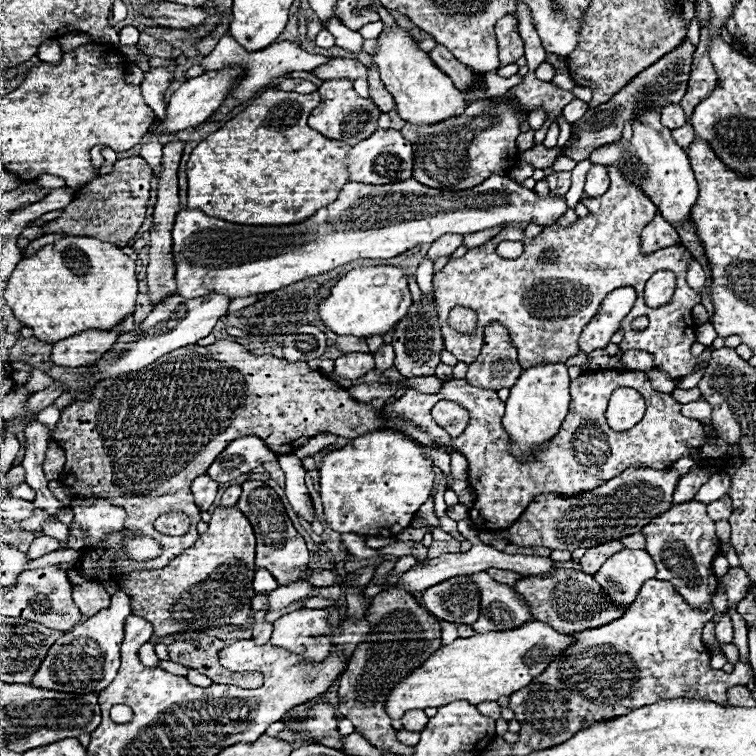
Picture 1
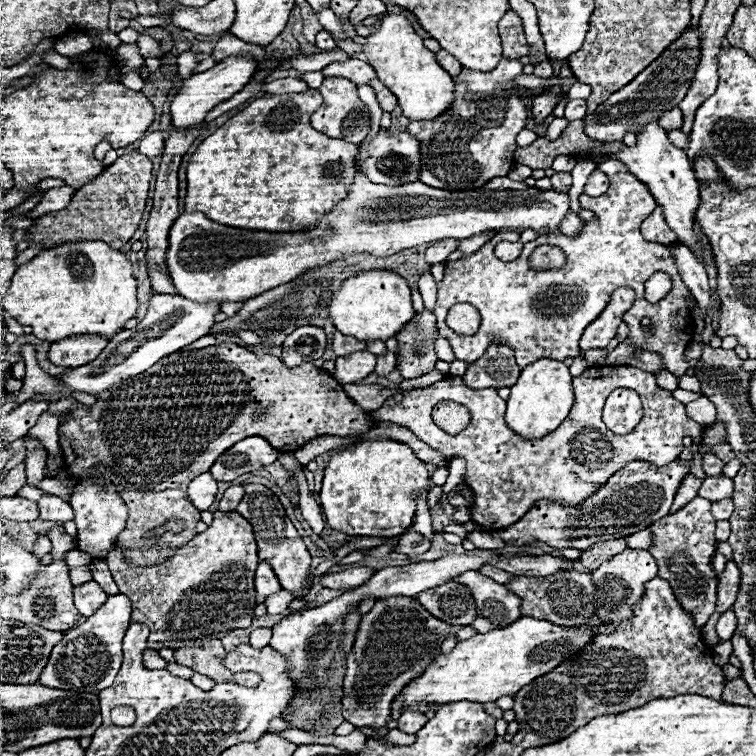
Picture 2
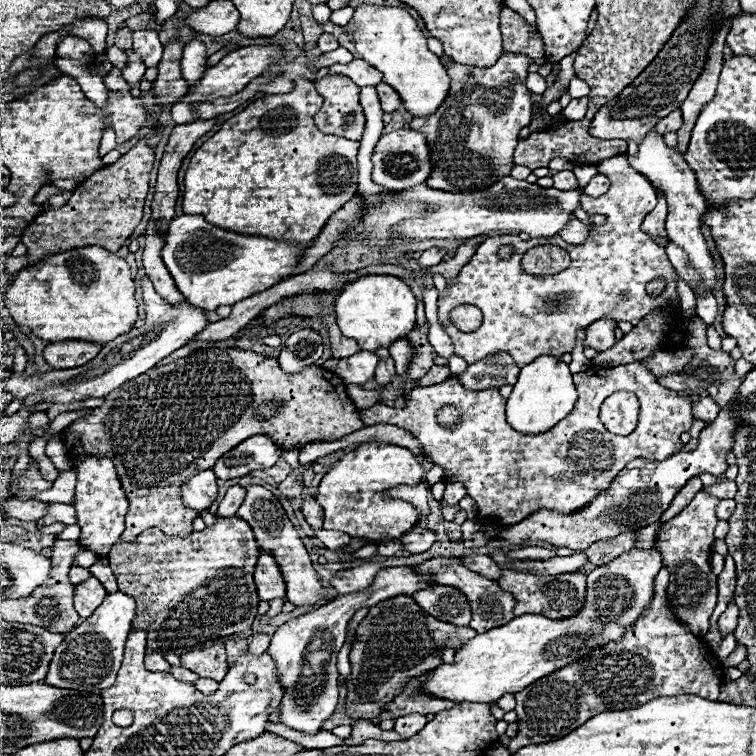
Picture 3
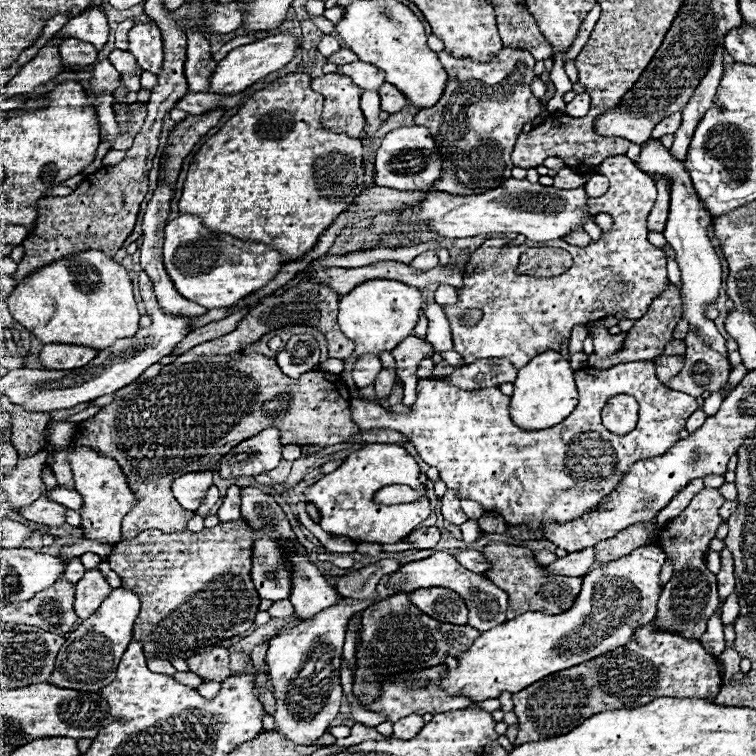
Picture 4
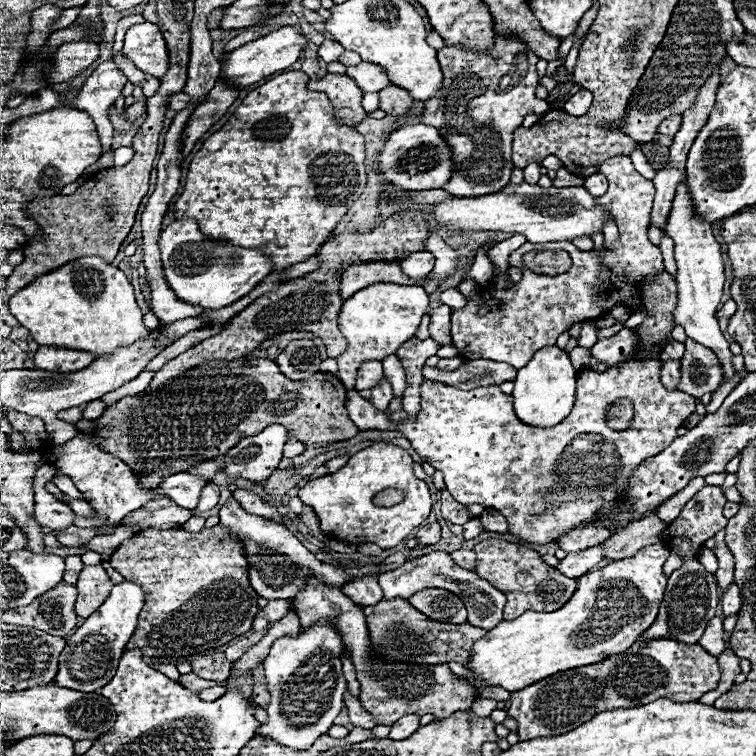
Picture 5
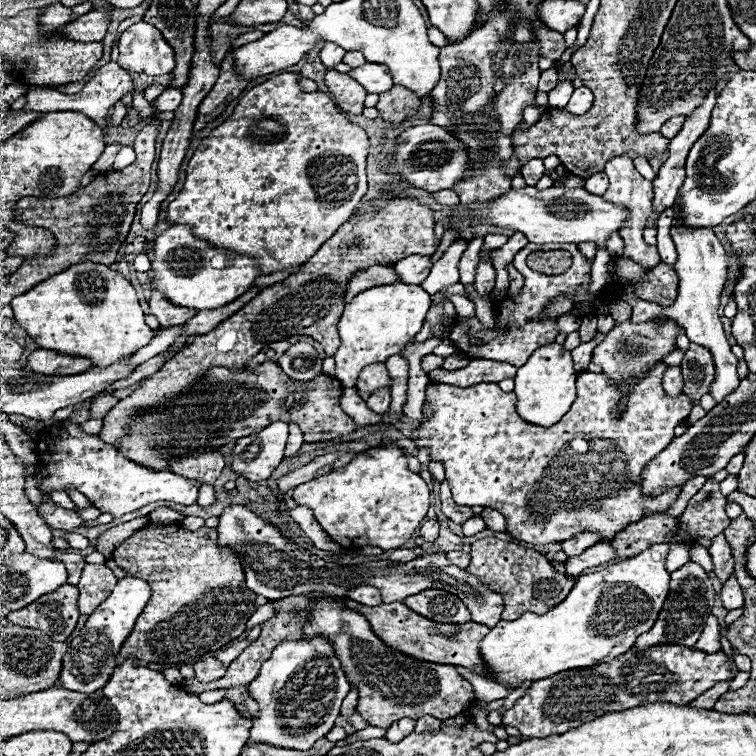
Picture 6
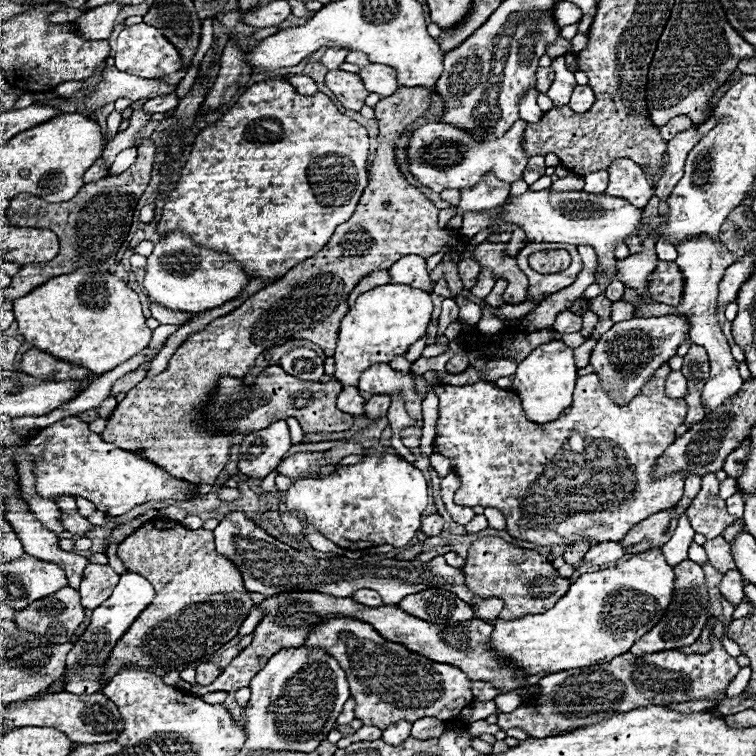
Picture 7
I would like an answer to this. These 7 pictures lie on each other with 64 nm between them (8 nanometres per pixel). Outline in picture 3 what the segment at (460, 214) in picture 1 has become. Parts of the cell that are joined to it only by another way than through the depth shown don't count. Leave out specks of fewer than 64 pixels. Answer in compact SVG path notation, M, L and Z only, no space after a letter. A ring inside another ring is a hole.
M358 154L358 192L364 196L370 210L362 222L348 230L352 238L366 234L372 246L386 248L388 240L426 240L426 238L474 238L488 234L490 230L516 230L530 238L550 238L560 234L564 226L574 218L574 208L580 204L582 190L556 190L528 184L526 180L502 178L488 190L454 194L428 186L414 186L398 196L386 196L386 188L372 182L372 154ZM198 214L174 218L166 230L166 246L162 248L164 264L182 296L204 310L232 306L252 294L268 290L290 274L302 254L304 248L294 250L292 246L286 246L286 242L234 234L218 226L210 226Z

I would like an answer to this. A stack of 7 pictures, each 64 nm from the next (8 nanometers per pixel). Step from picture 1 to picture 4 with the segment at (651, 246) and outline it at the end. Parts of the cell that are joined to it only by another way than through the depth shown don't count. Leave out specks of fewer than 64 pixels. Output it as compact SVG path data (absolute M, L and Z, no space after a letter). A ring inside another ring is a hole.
M656 178L656 186L658 186L658 198L656 198L654 208L648 216L648 230L662 232L666 218L668 218L668 206L670 206L670 180Z

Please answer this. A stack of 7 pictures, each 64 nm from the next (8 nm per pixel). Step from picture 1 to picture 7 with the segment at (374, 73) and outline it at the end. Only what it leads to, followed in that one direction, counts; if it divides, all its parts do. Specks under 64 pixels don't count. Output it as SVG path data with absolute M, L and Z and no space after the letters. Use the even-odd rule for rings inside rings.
M402 86L394 98L382 98L374 106L380 130L378 148L370 162L368 186L362 192L352 218L336 228L326 248L314 258L294 266L284 278L262 288L236 310L210 322L204 330L190 334L176 348L164 372L154 378L144 378L116 406L108 418L106 430L100 434L106 442L142 454L142 458L154 462L164 472L174 474L174 478L192 484L214 484L232 454L232 434L208 426L204 414L218 380L224 374L244 378L264 350L280 346L286 340L310 340L318 344L326 356L332 356L340 322L350 310L346 302L348 294L364 276L388 270L404 254L428 258L448 246L442 262L452 260L458 266L464 252L470 252L474 260L486 260L478 262L480 268L488 268L496 280L504 278L508 282L504 292L506 304L522 304L528 298L528 278L518 268L516 256L506 254L506 244L482 242L472 248L470 240L458 234L458 230L440 228L434 202L418 188L410 186L398 168L394 144L414 120L426 114L430 96L434 94L434 86Z

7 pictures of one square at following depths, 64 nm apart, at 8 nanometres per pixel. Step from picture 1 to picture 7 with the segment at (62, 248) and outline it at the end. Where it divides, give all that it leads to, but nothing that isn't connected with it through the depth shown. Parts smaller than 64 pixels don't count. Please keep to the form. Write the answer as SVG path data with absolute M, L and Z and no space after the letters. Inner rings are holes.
M90 268L52 278L50 282L34 288L30 294L16 298L14 316L18 322L20 334L34 348L38 348L58 360L64 360L64 362L70 362L76 366L84 366L92 374L104 374L104 372L116 368L118 364L130 360L132 356L142 352L152 338L152 330L144 324L146 318L142 314L138 294L134 290L130 290L128 284L122 282L120 278L116 278L114 274L100 272L100 270L94 272Z

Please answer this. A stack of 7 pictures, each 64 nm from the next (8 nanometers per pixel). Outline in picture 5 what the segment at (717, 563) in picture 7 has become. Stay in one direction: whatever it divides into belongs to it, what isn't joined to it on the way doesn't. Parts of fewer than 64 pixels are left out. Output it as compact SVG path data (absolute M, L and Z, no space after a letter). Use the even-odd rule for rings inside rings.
M725 529L720 530L714 538L716 538L717 545L713 552L718 560L718 570L714 576L720 588L726 590L726 586L730 586L730 582L734 580L734 560L725 543Z

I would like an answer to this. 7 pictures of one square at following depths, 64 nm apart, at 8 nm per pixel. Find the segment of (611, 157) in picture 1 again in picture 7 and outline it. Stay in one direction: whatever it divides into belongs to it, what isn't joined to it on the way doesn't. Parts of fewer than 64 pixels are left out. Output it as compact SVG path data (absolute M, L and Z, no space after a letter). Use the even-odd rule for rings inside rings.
M692 238L690 242L682 242L682 246L678 246L678 258L676 264L682 270L684 278L686 278L686 286L684 286L684 298L682 304L678 308L672 306L654 303L648 304L638 300L636 291L626 288L626 292L622 300L632 302L636 306L635 317L652 317L663 316L666 314L686 314L686 318L690 318L690 340L694 344L700 344L706 348L708 352L708 360L710 360L710 378L702 390L702 400L706 404L706 408L710 412L718 410L720 406L726 404L726 400L730 400L732 396L738 394L738 390L742 388L744 380L738 374L738 362L732 358L730 354L730 346L716 322L716 298L718 298L718 282L722 280L722 274L726 270L726 266L730 266L736 260L736 254L728 252L720 242L714 242L712 238Z

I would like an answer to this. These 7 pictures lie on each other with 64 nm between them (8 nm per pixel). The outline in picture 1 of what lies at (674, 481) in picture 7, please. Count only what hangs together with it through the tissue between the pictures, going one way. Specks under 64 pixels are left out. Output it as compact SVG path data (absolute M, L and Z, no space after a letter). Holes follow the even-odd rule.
M592 370L592 372L584 372L582 376L578 376L576 380L572 380L570 384L570 394L572 394L572 402L570 402L570 412L566 416L566 420L562 422L558 434L546 442L546 446L542 446L534 458L528 460L520 460L516 456L512 456L510 452L510 436L506 434L506 430L502 428L502 416L504 416L504 402L496 396L494 390L482 390L482 388L474 388L470 386L466 380L448 380L442 384L440 392L436 394L422 394L418 390L408 388L404 392L402 398L398 398L394 404L386 404L382 408L382 414L388 418L402 418L402 420L410 420L414 426L418 426L418 430L426 432L438 446L448 446L454 452L460 452L466 460L468 460L468 482L472 484L472 488L476 490L476 502L470 508L470 520L474 526L484 528L484 530L502 530L512 526L520 514L528 508L528 504L534 500L534 496L538 494L560 494L560 496L576 496L576 494L584 494L590 492L598 486L602 486L604 482L608 482L610 478L614 478L616 474L620 474L622 470L626 470L626 466L650 466L650 468L670 468L680 456L690 454L690 446L704 446L708 436L702 428L702 424L698 420L686 418L682 416L682 404L676 402L670 394L658 392L652 388L650 380L646 378L644 372L638 370ZM616 388L634 388L638 390L644 400L646 400L646 414L644 418L630 430L626 432L614 432L608 428L606 424L606 406L608 406L608 398ZM438 400L452 400L456 404L460 404L462 408L466 408L470 412L470 422L466 426L466 430L458 436L458 438L450 438L430 416L432 406Z

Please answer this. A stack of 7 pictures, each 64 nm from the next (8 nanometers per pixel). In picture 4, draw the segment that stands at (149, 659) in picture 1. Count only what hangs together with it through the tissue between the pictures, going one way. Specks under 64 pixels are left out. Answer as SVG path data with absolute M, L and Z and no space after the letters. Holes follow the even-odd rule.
M150 660L148 666L150 666L150 670L160 672L160 674L168 674L168 676L174 676L176 674L174 666L170 662L166 662L166 660Z

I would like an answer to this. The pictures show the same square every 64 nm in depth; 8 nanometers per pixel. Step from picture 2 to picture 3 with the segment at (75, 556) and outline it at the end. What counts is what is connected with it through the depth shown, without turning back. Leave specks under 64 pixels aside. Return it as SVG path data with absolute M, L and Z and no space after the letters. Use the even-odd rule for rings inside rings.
M84 550L82 554L76 554L74 564L80 564L80 566L84 566L84 568L90 568L90 566L96 564L98 560L100 560L100 556L96 556L96 554L90 552L90 550Z

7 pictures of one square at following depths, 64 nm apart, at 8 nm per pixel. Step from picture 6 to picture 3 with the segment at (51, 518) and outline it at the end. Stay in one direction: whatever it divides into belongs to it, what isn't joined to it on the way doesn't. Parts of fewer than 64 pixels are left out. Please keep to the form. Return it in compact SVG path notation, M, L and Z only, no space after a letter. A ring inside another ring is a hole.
M4 498L2 508L6 510L6 514L10 518L18 518L18 520L26 520L26 522L38 522L48 512L48 504L46 502L38 502L38 500L18 502L14 498Z

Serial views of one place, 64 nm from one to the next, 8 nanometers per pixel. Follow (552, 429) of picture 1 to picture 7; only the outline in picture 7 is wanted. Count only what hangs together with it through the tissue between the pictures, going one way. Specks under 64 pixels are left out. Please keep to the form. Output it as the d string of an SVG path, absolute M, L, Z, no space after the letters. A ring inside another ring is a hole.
M550 340L538 348L534 348L520 364L512 380L512 390L522 400L526 416L532 422L552 422L560 416L564 408L572 404L572 392L576 382L576 366L572 348L566 346L562 340Z

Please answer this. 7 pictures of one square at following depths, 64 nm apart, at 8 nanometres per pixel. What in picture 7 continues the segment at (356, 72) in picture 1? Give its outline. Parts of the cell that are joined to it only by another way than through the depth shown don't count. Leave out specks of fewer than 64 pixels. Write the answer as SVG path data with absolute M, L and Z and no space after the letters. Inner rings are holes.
M370 64L370 66L364 66L358 74L368 92L374 92L380 96L392 96L400 88L396 80L396 70L390 66Z

